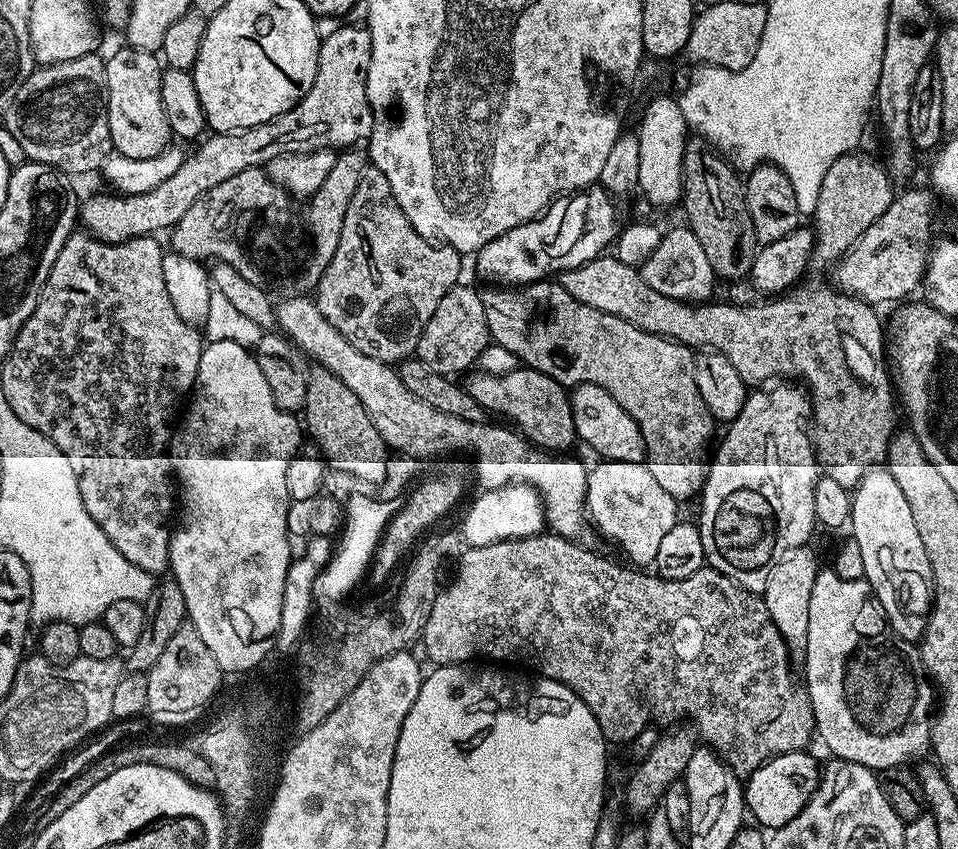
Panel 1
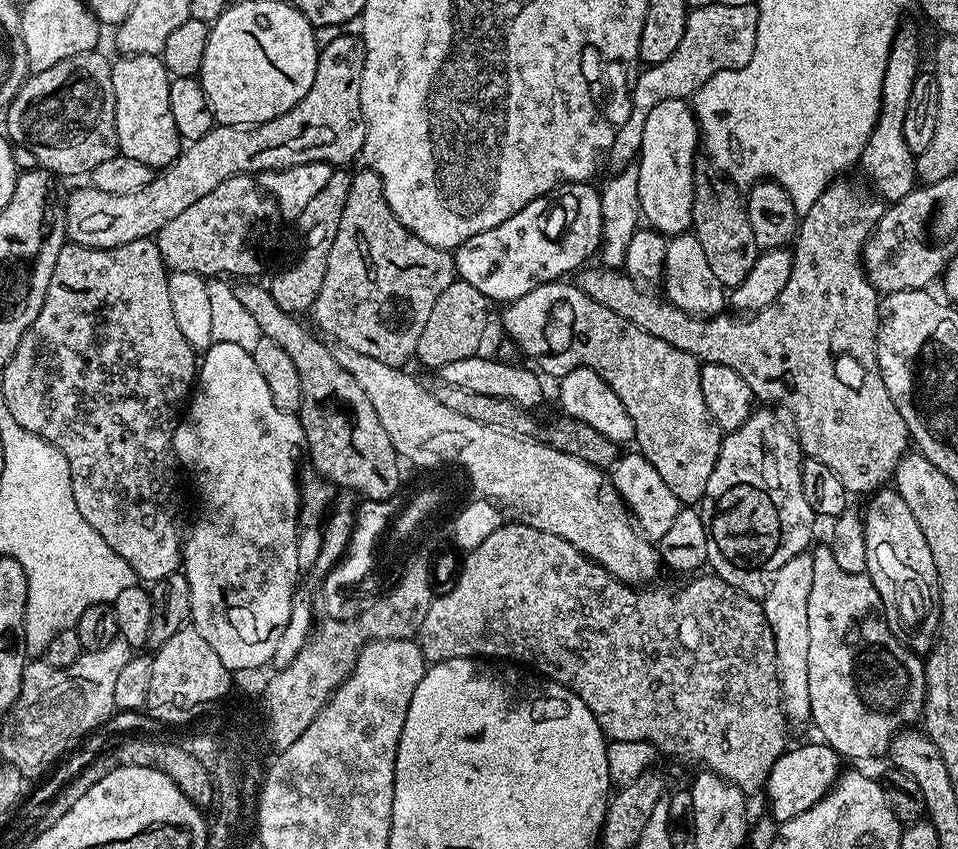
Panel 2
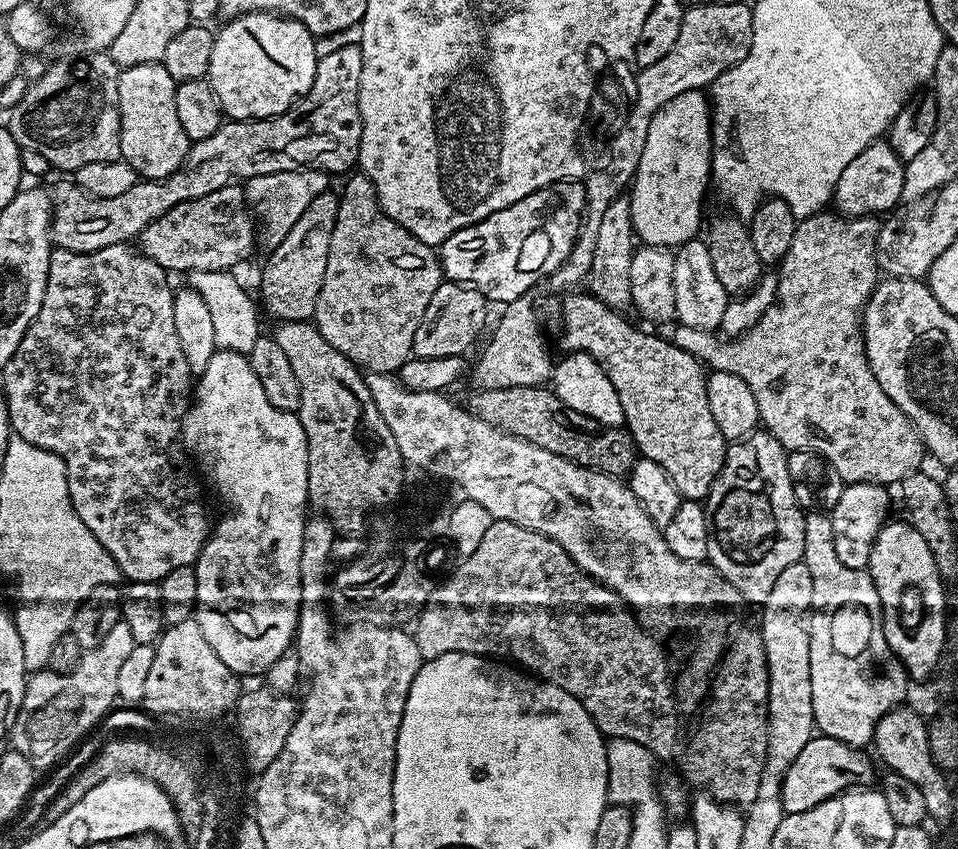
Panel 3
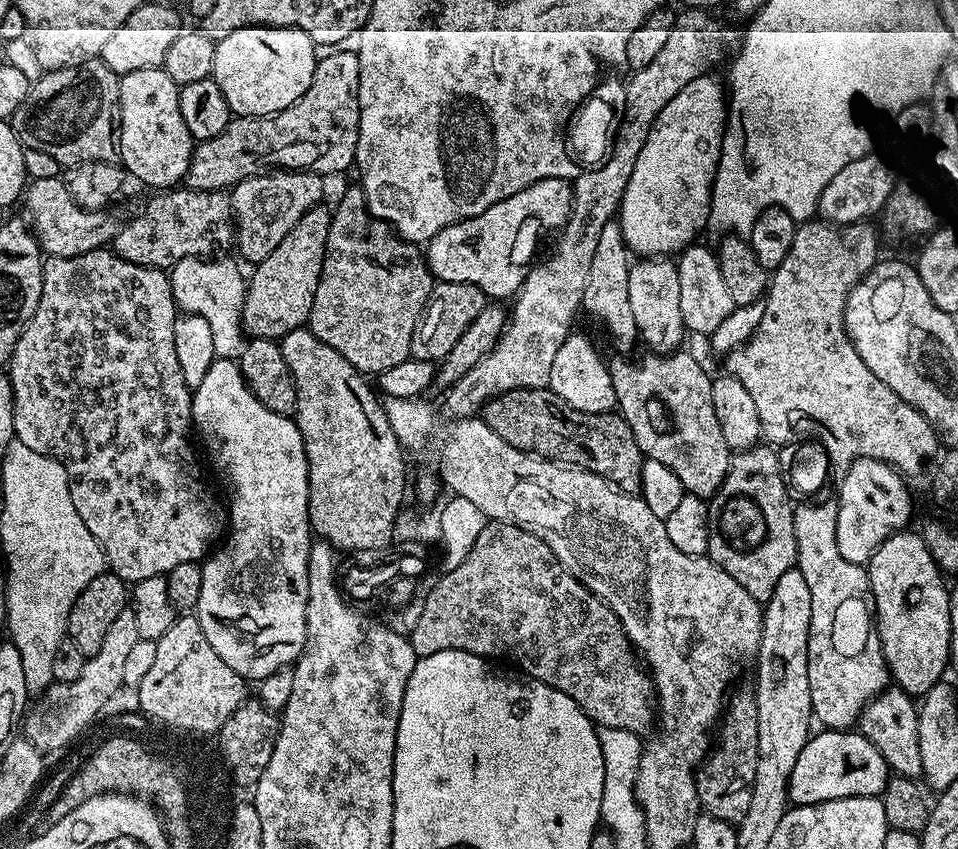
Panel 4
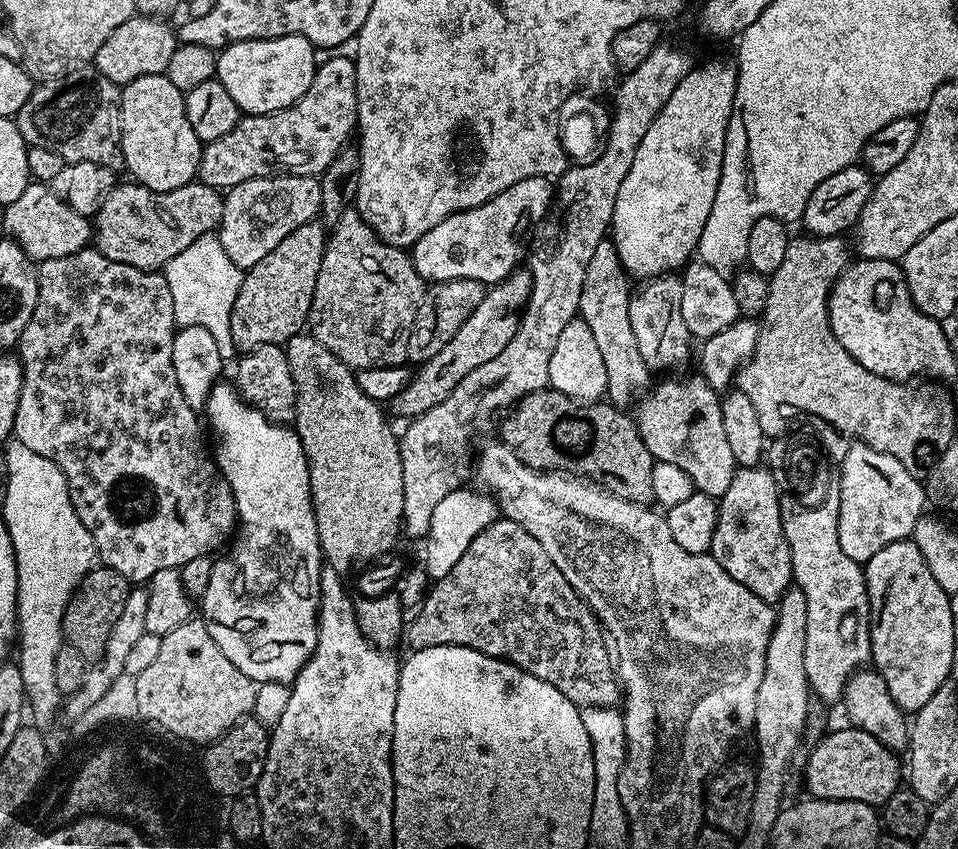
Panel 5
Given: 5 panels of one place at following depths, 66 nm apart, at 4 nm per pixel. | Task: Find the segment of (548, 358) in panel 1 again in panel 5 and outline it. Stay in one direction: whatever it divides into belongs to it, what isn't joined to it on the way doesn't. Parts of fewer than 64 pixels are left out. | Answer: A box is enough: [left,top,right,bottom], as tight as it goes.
[635,374,738,498]

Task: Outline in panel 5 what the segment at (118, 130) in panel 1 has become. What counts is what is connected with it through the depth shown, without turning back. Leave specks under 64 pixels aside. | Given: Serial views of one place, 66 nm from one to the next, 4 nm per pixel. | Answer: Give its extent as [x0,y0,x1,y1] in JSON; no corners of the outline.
[120,74,202,192]

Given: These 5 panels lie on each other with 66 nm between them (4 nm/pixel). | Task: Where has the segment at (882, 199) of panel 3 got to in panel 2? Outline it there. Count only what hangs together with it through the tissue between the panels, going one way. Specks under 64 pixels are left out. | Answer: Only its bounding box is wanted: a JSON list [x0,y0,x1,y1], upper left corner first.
[858,27,922,202]

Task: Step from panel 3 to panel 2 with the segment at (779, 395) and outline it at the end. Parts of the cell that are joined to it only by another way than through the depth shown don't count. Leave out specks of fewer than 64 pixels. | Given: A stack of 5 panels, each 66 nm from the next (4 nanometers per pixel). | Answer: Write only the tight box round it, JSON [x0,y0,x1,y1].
[574,178,910,494]

